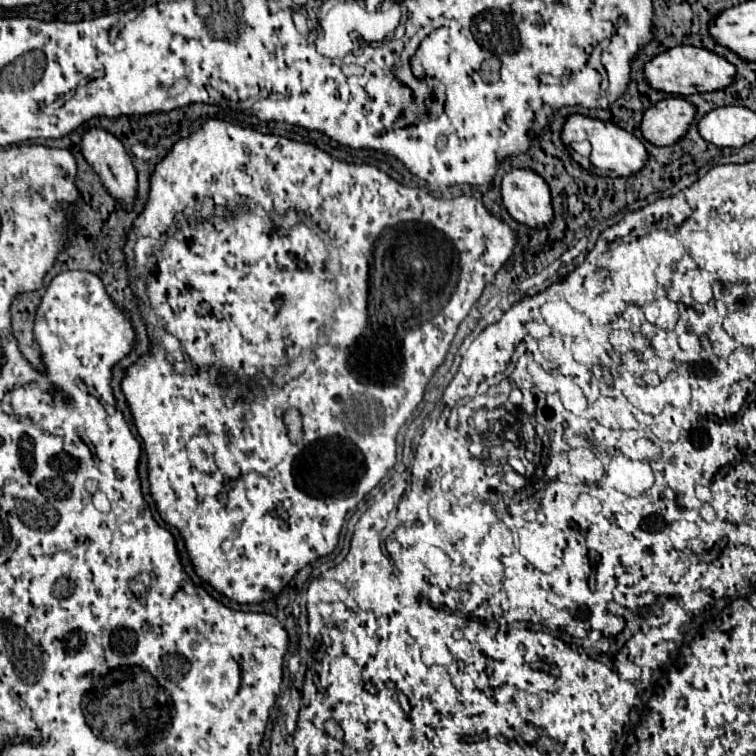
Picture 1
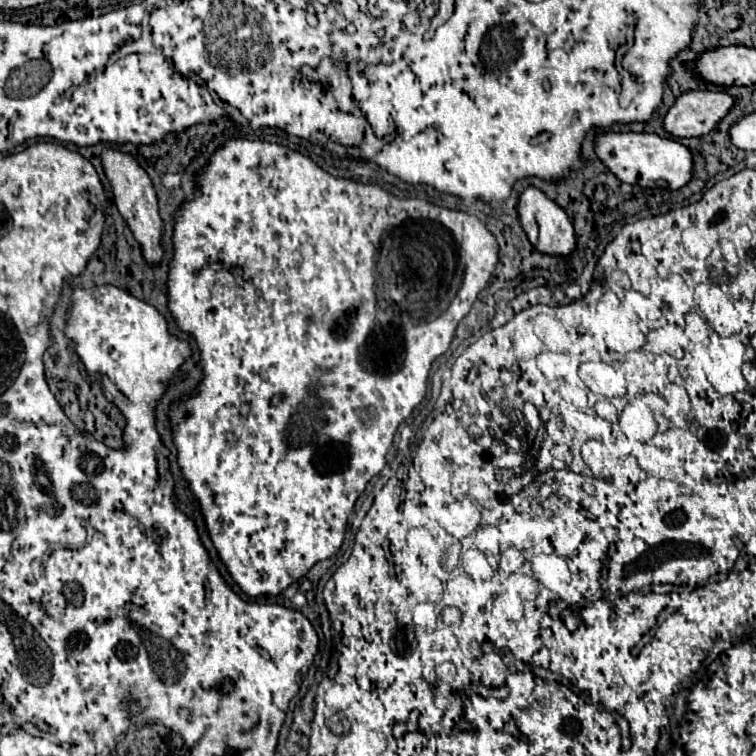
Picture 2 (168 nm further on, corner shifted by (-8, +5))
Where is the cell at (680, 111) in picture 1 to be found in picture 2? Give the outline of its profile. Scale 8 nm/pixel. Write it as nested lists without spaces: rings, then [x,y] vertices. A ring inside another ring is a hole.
[[[690,90],[676,98],[664,116],[664,130],[674,138],[694,138],[708,134],[734,106],[726,92]]]

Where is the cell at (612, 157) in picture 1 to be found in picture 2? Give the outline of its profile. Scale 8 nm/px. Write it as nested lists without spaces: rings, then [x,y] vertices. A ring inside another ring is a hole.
[[[600,132],[594,138],[594,152],[600,162],[622,182],[654,188],[660,180],[668,182],[668,188],[678,190],[690,180],[692,154],[686,146],[672,138],[660,138],[648,132]]]

